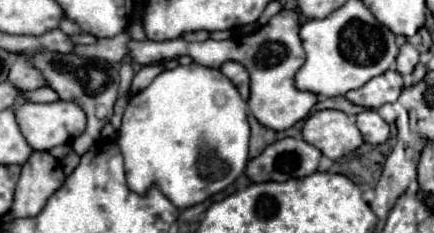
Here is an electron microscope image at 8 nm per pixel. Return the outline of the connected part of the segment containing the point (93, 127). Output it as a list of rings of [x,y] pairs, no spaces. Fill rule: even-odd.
[[[40,49],[40,51],[34,51],[32,55],[26,55],[30,59],[30,63],[44,75],[44,81],[48,87],[52,87],[60,99],[64,101],[74,101],[76,105],[80,105],[88,117],[88,127],[84,131],[84,135],[80,135],[78,139],[74,139],[72,143],[72,149],[78,153],[78,155],[84,155],[88,149],[94,147],[94,143],[100,139],[100,131],[106,123],[110,123],[112,119],[112,107],[118,99],[118,69],[106,61],[98,61],[98,59],[86,59],[86,57],[80,57],[76,53],[68,53],[68,55],[62,55],[62,53],[56,53],[56,51],[48,51],[48,49]],[[92,71],[104,71],[108,75],[108,81],[102,83],[102,85],[92,85]]]

